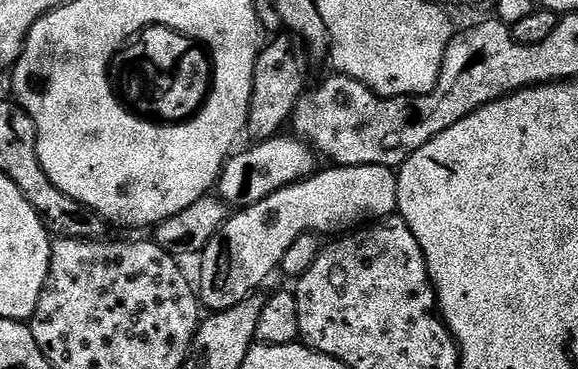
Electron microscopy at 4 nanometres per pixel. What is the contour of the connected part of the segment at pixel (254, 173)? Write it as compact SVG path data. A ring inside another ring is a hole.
M280 134L269 140L259 140L252 148L236 151L223 165L223 173L219 176L217 195L224 204L238 210L248 208L269 194L277 194L277 190L288 188L298 180L306 180L317 171L316 153L311 146L291 134Z

